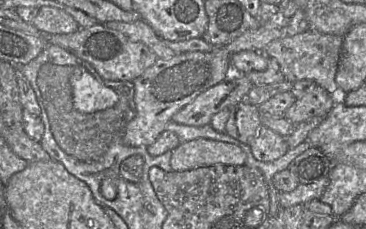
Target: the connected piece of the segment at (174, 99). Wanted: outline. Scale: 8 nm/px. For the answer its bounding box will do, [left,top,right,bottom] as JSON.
[123,24,285,147]

